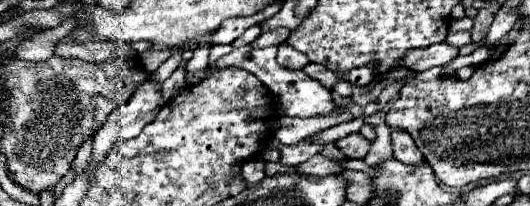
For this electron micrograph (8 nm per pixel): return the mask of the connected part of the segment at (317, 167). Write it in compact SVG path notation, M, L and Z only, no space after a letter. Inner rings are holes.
M314 155L312 159L308 159L306 163L300 163L296 165L296 173L300 175L318 175L318 177L326 177L326 175L332 175L332 173L338 173L342 171L340 163L336 157L320 157L320 155Z

